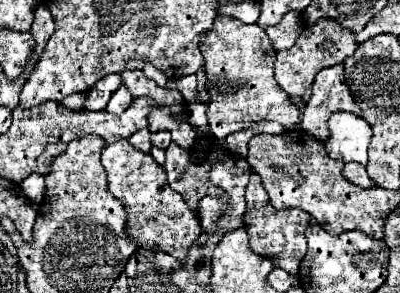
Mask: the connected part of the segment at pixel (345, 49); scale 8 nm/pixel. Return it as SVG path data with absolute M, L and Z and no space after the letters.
M321 18L317 24L303 30L303 34L297 38L295 46L289 50L279 50L275 60L275 80L277 84L289 94L289 96L303 96L307 88L313 84L319 70L327 66L335 66L343 62L347 56L351 56L357 48L355 32L349 28L343 28L339 22L331 18Z

